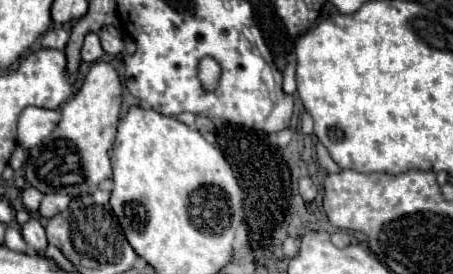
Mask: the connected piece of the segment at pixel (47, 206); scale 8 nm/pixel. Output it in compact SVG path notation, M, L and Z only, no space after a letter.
M44 194L44 200L40 204L40 216L52 218L58 212L64 212L70 204L70 196L66 194Z

